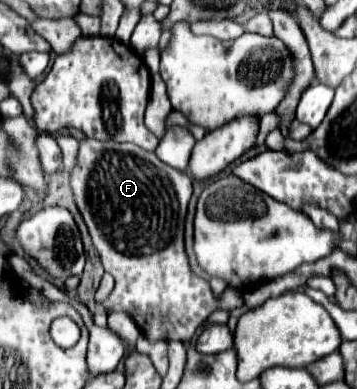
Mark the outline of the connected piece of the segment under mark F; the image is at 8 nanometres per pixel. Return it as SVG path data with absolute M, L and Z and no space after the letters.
M82 138L80 140L80 146L78 146L78 154L76 154L76 166L70 174L70 186L72 186L72 194L74 194L74 202L88 226L88 232L90 232L90 238L92 238L92 244L94 248L98 250L100 254L100 260L102 260L102 266L104 266L104 272L112 274L114 280L116 280L116 286L106 302L106 306L112 310L112 312L126 312L134 318L134 322L138 324L138 328L150 338L150 340L186 340L186 338L192 338L196 334L196 328L208 318L208 314L212 314L214 310L218 308L224 308L224 310L232 310L232 308L240 308L242 306L242 294L234 292L234 290L226 290L224 296L220 300L214 298L212 290L210 290L210 284L198 276L194 276L190 272L190 266L188 266L188 258L186 258L186 252L184 252L184 216L186 216L186 208L188 208L188 200L192 196L192 178L188 174L182 174L170 166L166 166L162 160L158 160L158 156L154 152L146 152L142 150L140 146L134 146L134 144L118 144L118 142L110 142L110 140L94 140L94 138Z

